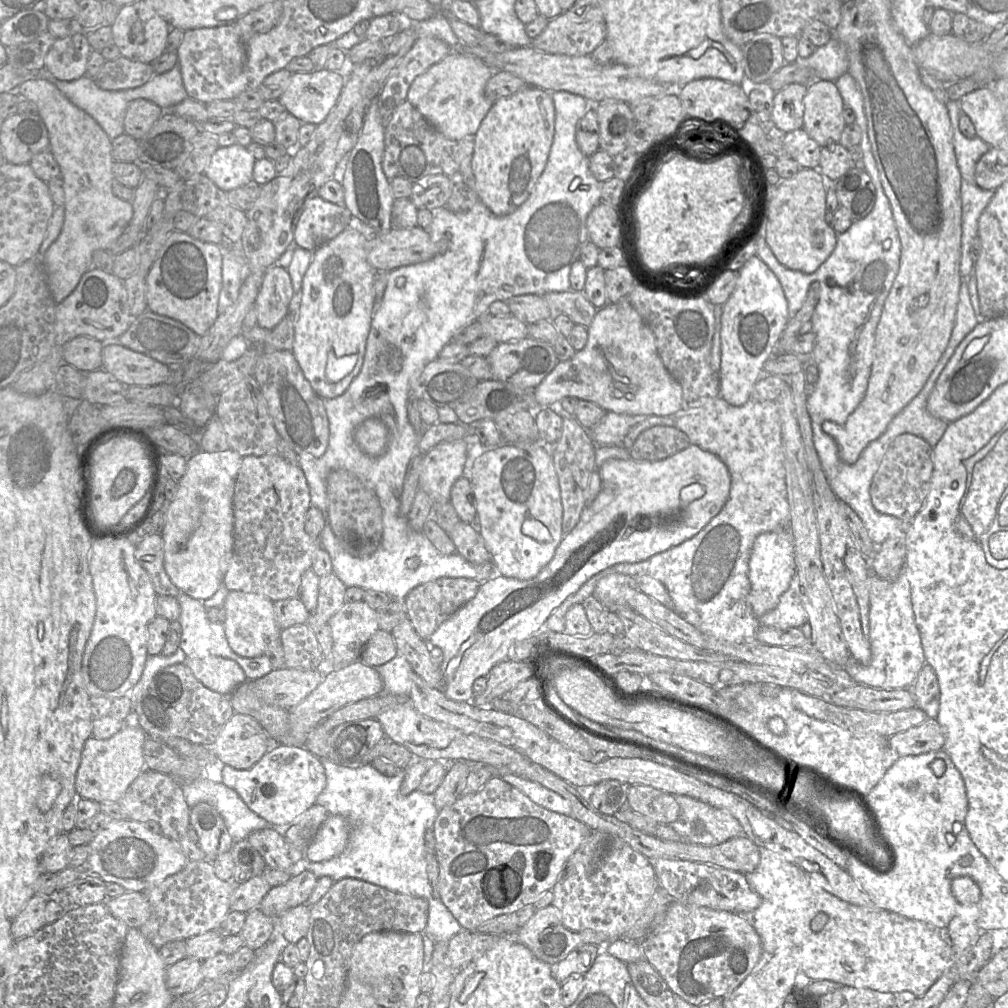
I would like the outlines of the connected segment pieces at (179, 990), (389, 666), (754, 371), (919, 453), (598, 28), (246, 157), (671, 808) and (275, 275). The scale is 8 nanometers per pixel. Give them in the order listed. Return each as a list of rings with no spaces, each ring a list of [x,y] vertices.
[[[185,957],[167,967],[166,986],[174,996],[194,990],[204,980],[202,961],[194,957]]]
[[[397,655],[389,662],[376,667],[376,670],[384,684],[383,692],[408,698],[416,674],[403,656]]]
[[[752,256],[738,271],[735,289],[722,305],[720,396],[728,404],[739,407],[751,399],[765,363],[775,355],[775,347],[790,318],[782,286],[770,268]]]
[[[914,434],[897,436],[887,448],[875,473],[870,494],[874,508],[882,514],[894,516],[904,523],[920,511],[929,493],[933,473],[933,447]]]
[[[597,5],[586,6],[576,11],[562,12],[559,16],[549,19],[543,32],[531,41],[531,46],[549,54],[568,56],[590,55],[607,35],[607,25],[603,11]]]
[[[234,144],[218,148],[203,174],[228,193],[252,181],[255,162],[246,147]]]
[[[630,786],[626,804],[634,812],[660,824],[670,824],[679,815],[675,796],[651,786]]]
[[[272,266],[266,270],[255,301],[257,325],[268,330],[274,329],[287,315],[293,294],[286,268]]]

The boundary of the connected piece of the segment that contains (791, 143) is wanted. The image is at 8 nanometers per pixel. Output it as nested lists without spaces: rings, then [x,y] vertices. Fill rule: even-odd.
[[[803,128],[787,132],[784,147],[801,168],[818,169],[822,147]]]

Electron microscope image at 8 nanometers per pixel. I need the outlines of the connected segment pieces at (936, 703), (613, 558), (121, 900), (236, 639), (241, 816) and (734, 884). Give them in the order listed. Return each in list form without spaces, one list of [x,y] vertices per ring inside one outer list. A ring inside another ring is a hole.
[[[925,664],[920,671],[918,677],[911,687],[902,688],[902,689],[911,689],[916,699],[916,706],[921,708],[927,717],[936,718],[939,713],[940,708],[940,687],[937,675],[934,669],[929,665]]]
[[[690,445],[686,449],[659,461],[635,461],[631,458],[628,460],[608,459],[602,464],[599,471],[602,480],[599,494],[591,504],[585,507],[578,524],[572,531],[564,535],[551,561],[534,578],[530,580],[519,580],[506,576],[494,575],[481,584],[474,598],[446,619],[429,637],[428,643],[430,647],[438,647],[443,653],[440,671],[443,679],[443,693],[448,699],[457,702],[470,702],[475,696],[472,690],[473,682],[479,677],[488,676],[489,672],[498,663],[507,659],[511,649],[518,643],[523,642],[544,629],[547,619],[554,610],[568,597],[577,592],[579,588],[594,575],[617,564],[645,561],[656,554],[665,552],[694,537],[723,509],[729,498],[731,489],[731,475],[726,464],[715,454],[697,445]]]
[[[126,891],[123,895],[105,901],[111,914],[129,928],[141,926],[150,915],[146,892]]]
[[[233,590],[228,592],[223,606],[225,610],[223,627],[230,648],[246,658],[265,655],[270,640],[278,638],[281,632],[275,621],[273,601],[257,593]]]
[[[197,778],[182,783],[182,789],[190,808],[200,802],[207,802],[218,810],[234,842],[247,839],[252,832],[266,828],[275,828],[285,837],[285,831],[290,826],[290,823],[273,826],[250,810],[241,797],[222,782]]]
[[[670,858],[654,860],[653,867],[658,886],[667,892],[672,901],[735,913],[752,911],[761,904],[761,897],[751,889],[742,872]]]

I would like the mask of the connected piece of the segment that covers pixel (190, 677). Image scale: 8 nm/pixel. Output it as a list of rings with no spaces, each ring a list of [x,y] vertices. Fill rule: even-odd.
[[[176,663],[157,672],[148,687],[136,696],[132,710],[138,717],[139,726],[152,739],[178,737],[206,746],[213,744],[226,722],[235,714],[231,695],[220,694],[205,687],[184,663]]]

